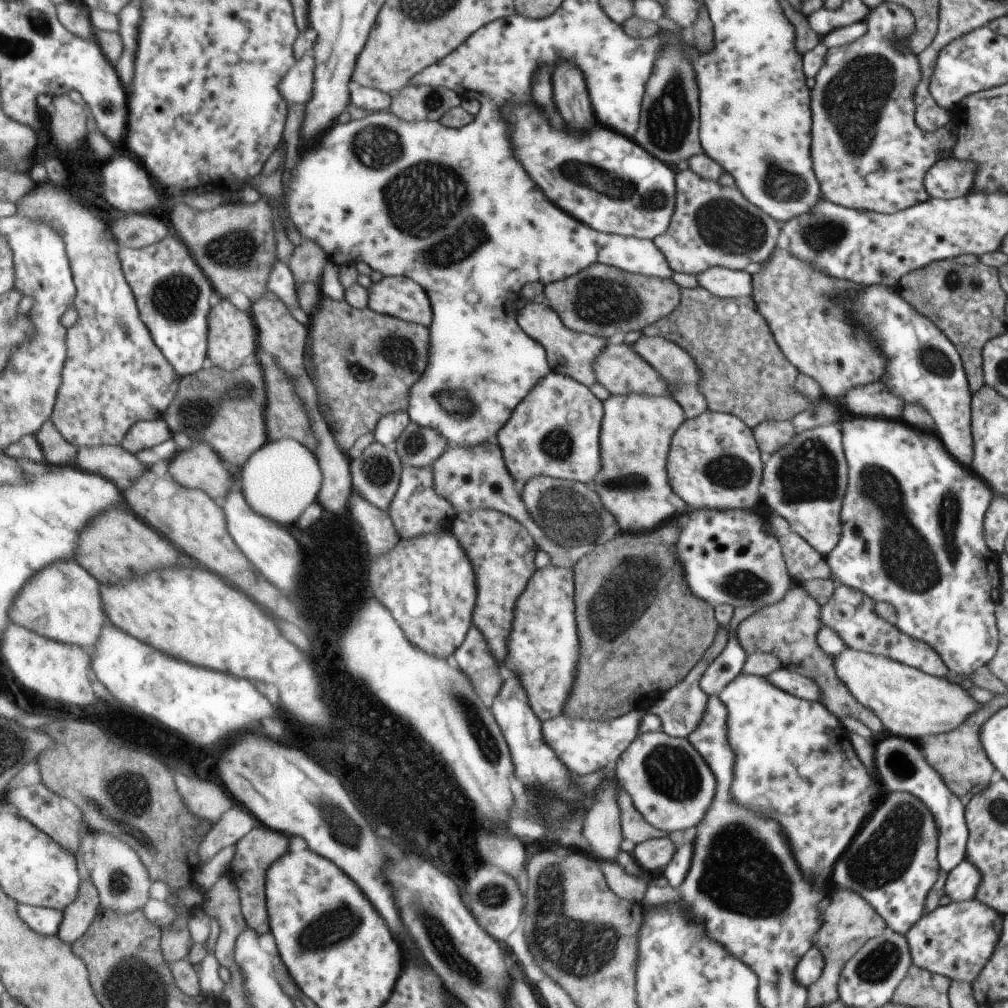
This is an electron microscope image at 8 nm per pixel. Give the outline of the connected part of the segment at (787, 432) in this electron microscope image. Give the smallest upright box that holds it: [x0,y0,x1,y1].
[753,420,795,455]

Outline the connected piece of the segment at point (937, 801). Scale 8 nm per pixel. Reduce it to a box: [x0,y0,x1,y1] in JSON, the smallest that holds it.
[873,735,967,873]

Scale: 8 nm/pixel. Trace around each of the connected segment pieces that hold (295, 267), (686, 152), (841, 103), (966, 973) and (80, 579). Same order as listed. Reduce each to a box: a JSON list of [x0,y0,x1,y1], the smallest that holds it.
[[290,239,328,289],[633,50,702,167],[811,2,955,214],[904,900,1005,984],[11,560,115,651]]

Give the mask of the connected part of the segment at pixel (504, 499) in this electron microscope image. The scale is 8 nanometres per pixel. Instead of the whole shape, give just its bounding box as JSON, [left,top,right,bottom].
[430,440,530,523]

